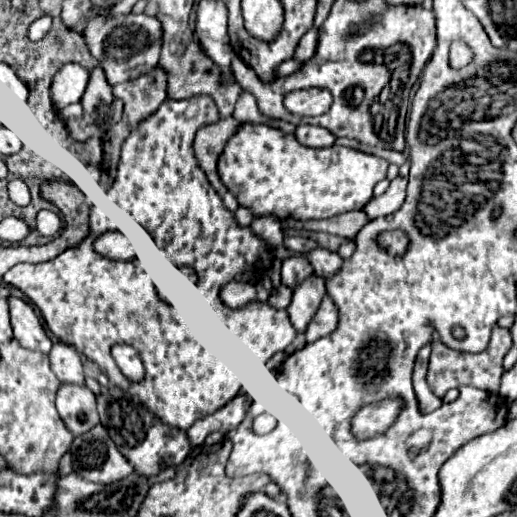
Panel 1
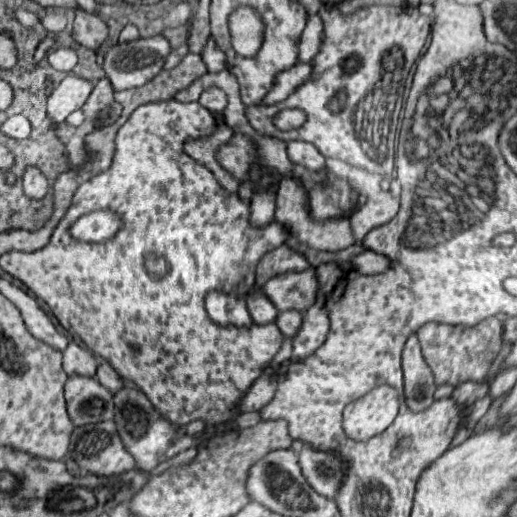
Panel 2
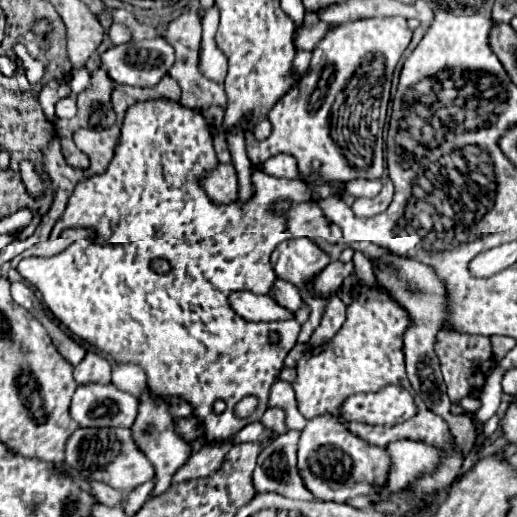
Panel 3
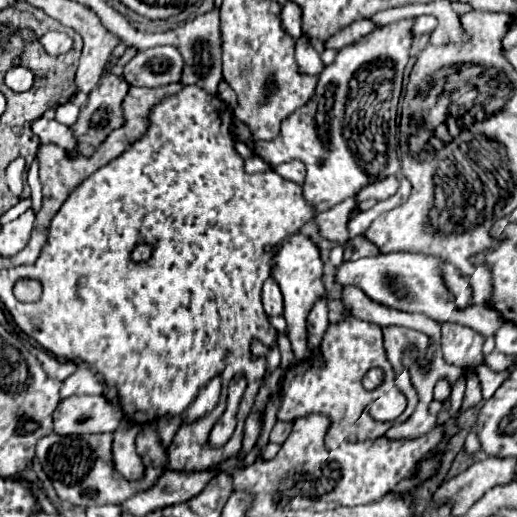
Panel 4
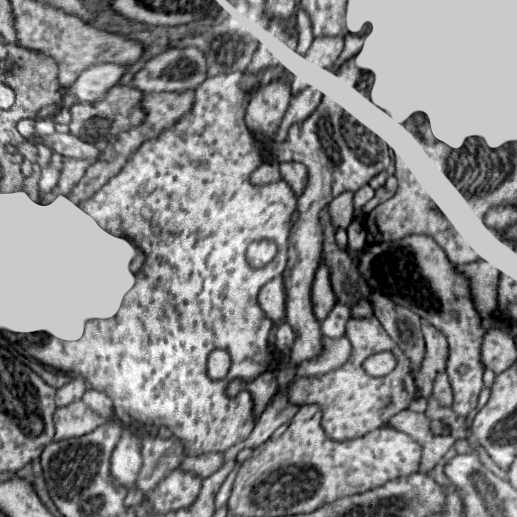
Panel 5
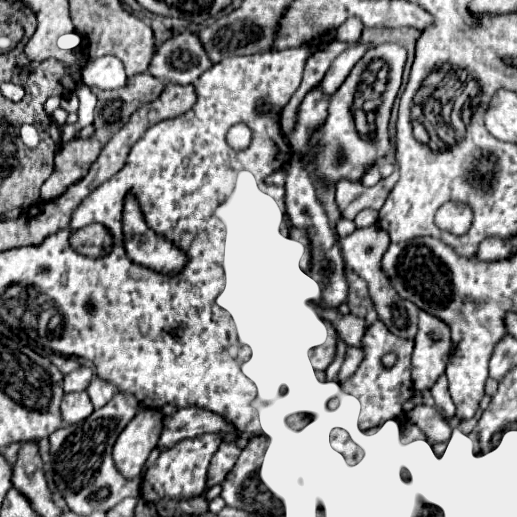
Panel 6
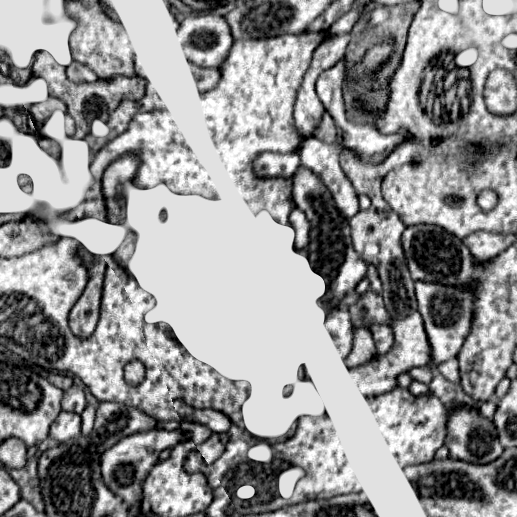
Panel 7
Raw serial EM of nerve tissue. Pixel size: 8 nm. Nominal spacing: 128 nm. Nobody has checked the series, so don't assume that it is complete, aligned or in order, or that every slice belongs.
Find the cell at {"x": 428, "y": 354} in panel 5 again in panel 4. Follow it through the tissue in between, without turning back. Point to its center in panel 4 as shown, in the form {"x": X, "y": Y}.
{"x": 463, "y": 347}

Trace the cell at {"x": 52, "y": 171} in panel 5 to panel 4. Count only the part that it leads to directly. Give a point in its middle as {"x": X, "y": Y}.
{"x": 25, "y": 204}

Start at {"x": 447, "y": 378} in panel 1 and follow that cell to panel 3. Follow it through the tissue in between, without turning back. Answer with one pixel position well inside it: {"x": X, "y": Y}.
{"x": 466, "y": 359}

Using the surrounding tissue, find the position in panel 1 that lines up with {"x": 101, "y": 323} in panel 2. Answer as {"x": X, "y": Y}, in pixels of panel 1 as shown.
{"x": 92, "y": 329}

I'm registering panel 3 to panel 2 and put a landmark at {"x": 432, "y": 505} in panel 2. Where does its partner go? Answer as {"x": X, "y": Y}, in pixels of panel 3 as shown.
{"x": 462, "y": 503}

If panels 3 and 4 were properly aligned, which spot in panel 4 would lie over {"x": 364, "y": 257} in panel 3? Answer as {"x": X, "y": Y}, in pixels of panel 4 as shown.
{"x": 345, "y": 262}

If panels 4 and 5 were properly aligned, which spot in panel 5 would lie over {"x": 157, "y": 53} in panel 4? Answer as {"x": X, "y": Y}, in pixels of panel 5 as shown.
{"x": 167, "y": 56}

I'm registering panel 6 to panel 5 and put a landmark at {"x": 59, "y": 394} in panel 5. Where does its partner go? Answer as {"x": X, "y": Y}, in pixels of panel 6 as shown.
{"x": 69, "y": 377}

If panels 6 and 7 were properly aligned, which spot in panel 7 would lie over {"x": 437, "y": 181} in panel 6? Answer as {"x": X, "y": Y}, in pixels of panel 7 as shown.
{"x": 439, "y": 167}

